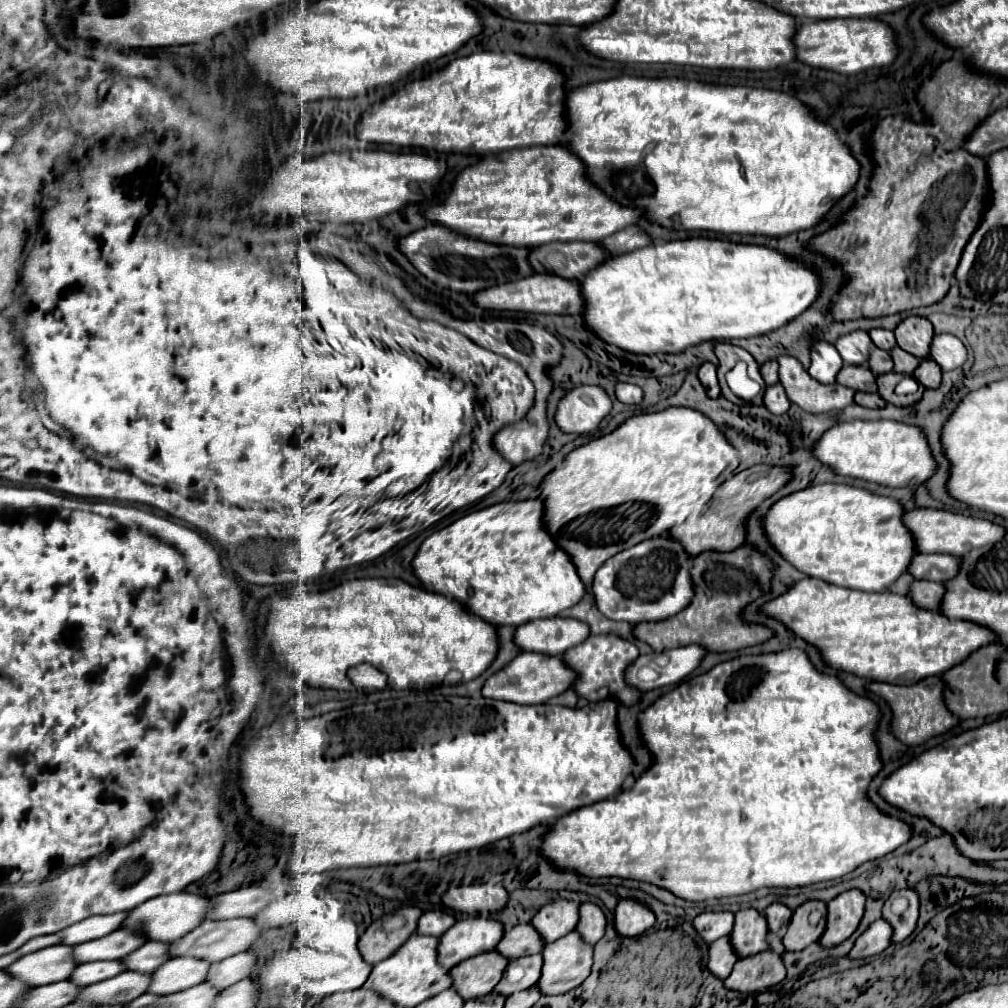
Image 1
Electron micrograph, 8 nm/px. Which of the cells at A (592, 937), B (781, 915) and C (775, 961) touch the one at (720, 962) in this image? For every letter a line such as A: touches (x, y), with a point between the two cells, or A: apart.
A: apart
B: apart
C: touches (732, 968)

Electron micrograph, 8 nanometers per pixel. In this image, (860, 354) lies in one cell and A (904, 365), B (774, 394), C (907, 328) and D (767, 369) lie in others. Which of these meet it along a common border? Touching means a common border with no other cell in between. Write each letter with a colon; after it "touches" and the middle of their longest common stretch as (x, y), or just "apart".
A: apart
B: apart
C: apart
D: apart

